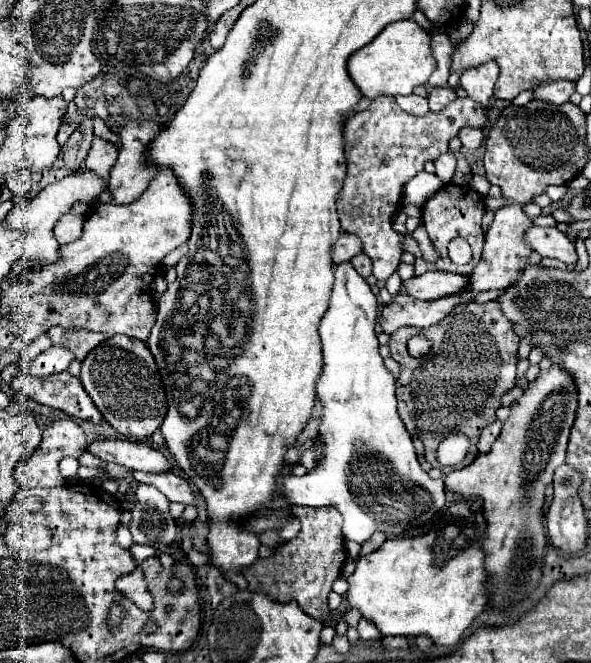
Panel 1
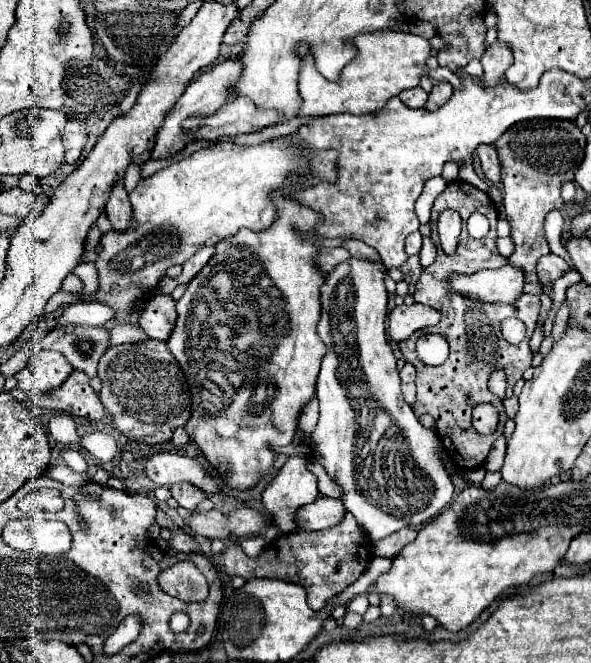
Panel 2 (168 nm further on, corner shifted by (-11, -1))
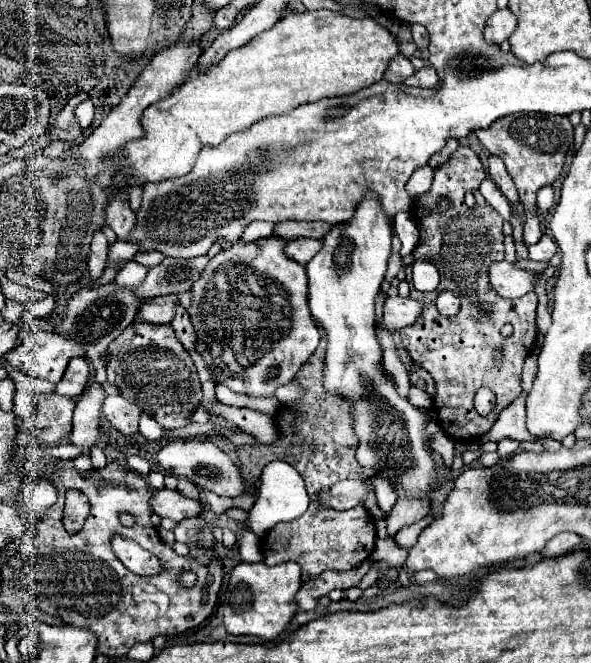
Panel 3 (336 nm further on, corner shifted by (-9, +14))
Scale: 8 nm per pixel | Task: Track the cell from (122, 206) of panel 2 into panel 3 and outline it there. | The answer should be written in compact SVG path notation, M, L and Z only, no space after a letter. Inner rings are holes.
M123 192L115 194L105 210L107 210L107 224L115 230L117 238L127 240L131 226L135 226L135 212L131 210L127 196Z

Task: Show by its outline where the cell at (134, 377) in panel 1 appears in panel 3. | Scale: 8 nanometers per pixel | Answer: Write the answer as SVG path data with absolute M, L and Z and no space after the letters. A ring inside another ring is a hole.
M133 322L117 340L109 344L109 358L107 358L107 382L121 388L121 396L133 398L143 412L147 412L151 418L155 418L163 428L183 428L189 424L191 412L201 402L201 382L197 376L197 368L189 356L189 352L181 346L181 342L175 338L175 332L169 324L155 326L155 324L143 324Z

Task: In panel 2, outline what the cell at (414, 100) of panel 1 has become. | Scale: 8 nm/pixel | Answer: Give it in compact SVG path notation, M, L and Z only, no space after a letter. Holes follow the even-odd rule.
M413 87L413 89L407 89L407 91L401 91L399 99L403 103L407 103L409 107L417 109L417 107L423 107L425 101L427 101L427 93L421 89L421 87Z

